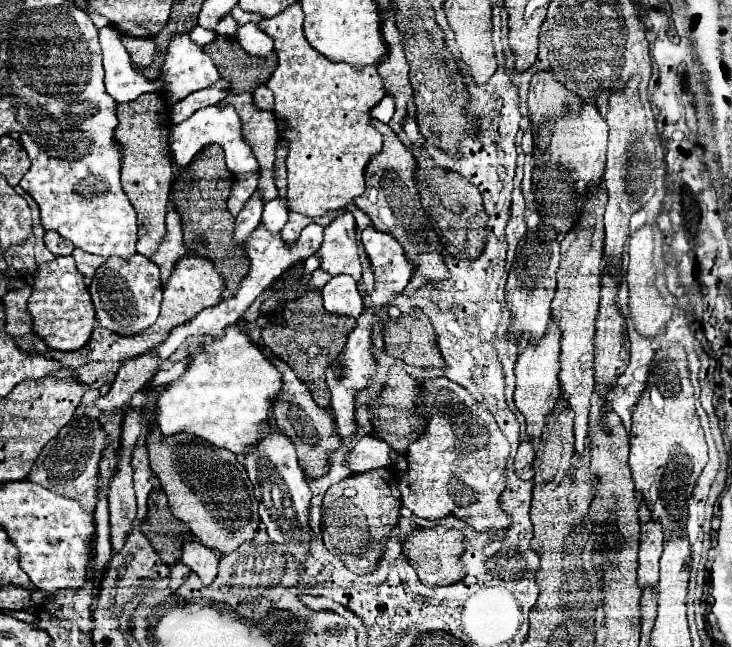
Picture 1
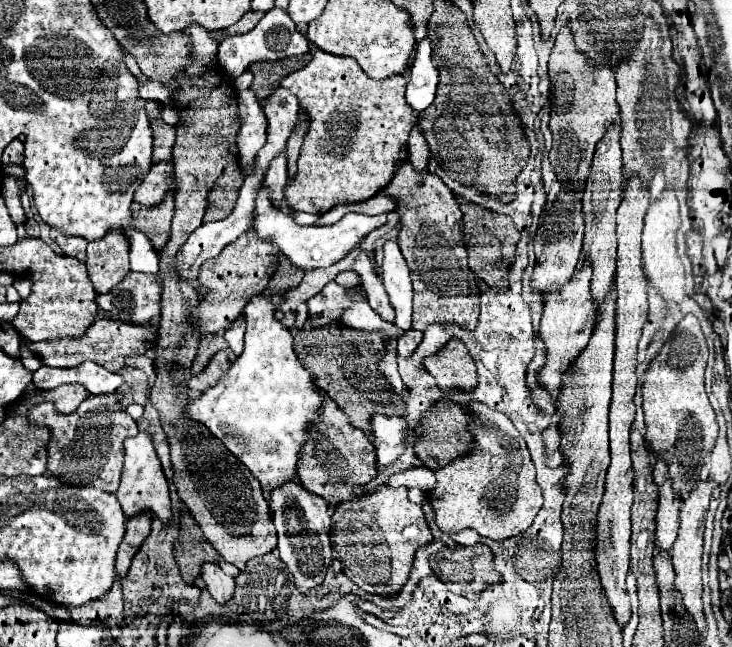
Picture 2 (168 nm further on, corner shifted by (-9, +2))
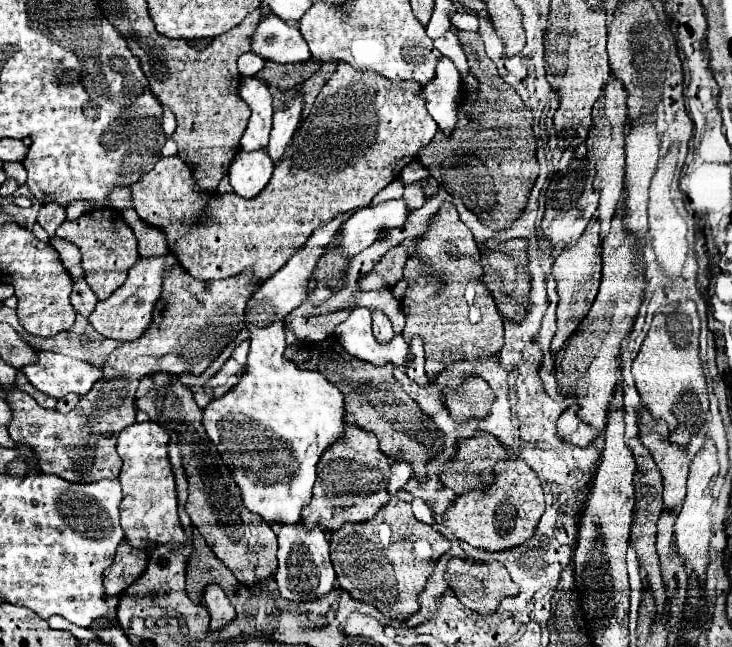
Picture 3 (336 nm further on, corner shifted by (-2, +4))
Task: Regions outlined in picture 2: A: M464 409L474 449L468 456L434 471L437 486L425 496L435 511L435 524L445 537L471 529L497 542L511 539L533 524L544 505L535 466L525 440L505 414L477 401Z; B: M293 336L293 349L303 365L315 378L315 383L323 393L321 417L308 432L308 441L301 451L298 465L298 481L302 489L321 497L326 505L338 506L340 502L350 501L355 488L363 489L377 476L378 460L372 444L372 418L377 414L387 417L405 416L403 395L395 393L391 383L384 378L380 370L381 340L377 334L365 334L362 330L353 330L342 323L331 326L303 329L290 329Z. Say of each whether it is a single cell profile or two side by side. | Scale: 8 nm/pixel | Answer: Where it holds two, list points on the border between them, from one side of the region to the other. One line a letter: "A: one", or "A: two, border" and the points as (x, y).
A: one
B: two, border (323, 395), (326, 394), (330, 397), (348, 415), (349, 420), (354, 425), (370, 436)

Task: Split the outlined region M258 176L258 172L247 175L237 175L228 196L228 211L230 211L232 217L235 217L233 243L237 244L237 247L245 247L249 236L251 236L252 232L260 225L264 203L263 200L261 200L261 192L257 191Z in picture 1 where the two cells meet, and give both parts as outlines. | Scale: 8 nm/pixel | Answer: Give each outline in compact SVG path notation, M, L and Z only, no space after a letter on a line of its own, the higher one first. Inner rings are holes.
M258 172L247 175L237 175L228 196L227 207L232 217L238 217L238 213L244 209L257 191Z
M254 191L254 194L244 209L235 217L233 225L233 243L237 247L245 247L245 243L252 235L252 232L260 225L262 212L264 208L263 200L261 200L261 192Z

